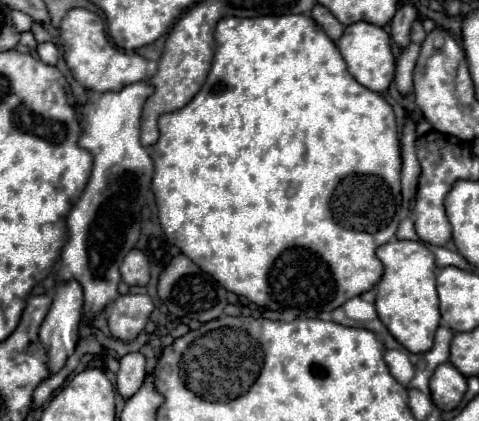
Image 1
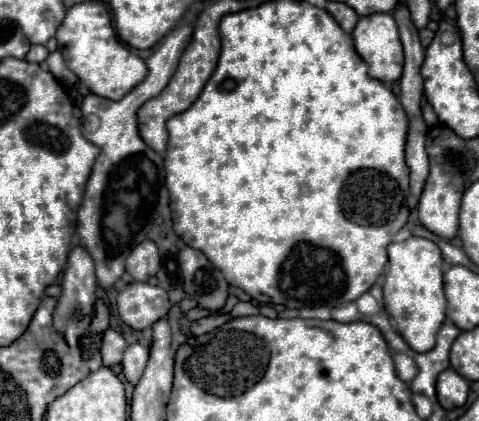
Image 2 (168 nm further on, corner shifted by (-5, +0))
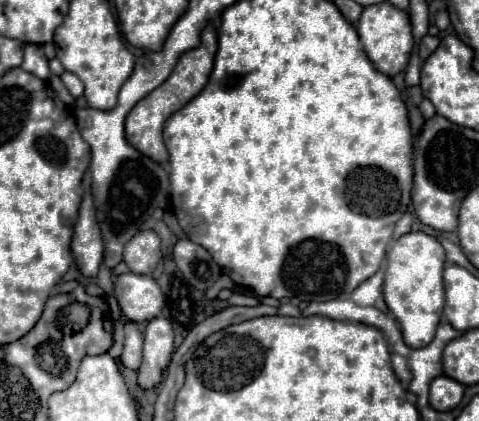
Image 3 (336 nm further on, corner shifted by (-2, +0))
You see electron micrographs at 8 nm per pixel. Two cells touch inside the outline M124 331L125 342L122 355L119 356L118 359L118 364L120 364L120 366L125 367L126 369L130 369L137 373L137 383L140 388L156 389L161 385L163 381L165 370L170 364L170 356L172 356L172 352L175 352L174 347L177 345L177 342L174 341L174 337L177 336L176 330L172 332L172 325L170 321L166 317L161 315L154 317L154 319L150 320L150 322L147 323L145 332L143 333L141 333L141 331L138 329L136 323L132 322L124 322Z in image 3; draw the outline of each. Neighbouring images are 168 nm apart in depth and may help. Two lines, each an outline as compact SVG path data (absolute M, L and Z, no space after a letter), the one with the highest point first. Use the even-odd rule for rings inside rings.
M163 315L154 317L147 323L145 332L143 332L143 360L138 369L137 383L142 389L156 389L163 381L165 370L170 364L170 356L174 351L177 342L174 337L177 336L176 330L172 332L172 325L170 321Z
M124 322L125 342L118 364L137 372L143 360L143 333L136 323Z

